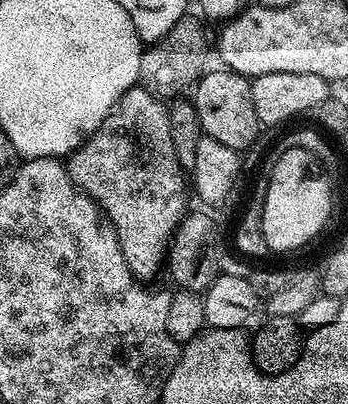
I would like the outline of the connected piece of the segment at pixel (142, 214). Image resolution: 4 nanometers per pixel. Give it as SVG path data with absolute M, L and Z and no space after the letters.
M134 87L128 89L126 93L117 101L117 105L107 115L107 119L103 119L103 123L94 131L91 136L86 137L84 143L78 147L75 152L70 153L67 158L67 168L69 176L72 177L73 182L77 184L77 188L83 189L85 194L93 200L98 209L107 218L108 224L113 226L113 230L117 233L119 239L119 247L123 251L123 255L127 259L127 263L131 267L134 274L139 279L149 279L145 277L153 277L157 272L162 272L163 262L167 257L167 250L169 242L173 236L173 232L177 230L177 225L181 222L182 217L187 212L185 206L185 185L187 189L187 173L181 168L179 159L175 155L175 143L171 143L171 123L169 122L169 109L166 102L158 97L155 93L150 93L144 87Z

